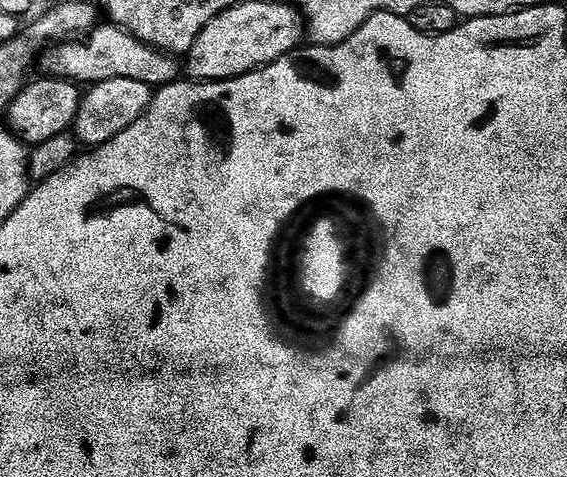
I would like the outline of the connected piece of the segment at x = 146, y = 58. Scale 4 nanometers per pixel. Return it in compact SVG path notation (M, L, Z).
M100 24L90 35L73 41L64 41L47 50L41 58L41 69L48 77L58 77L64 81L74 81L80 87L90 87L105 83L109 79L137 79L152 87L171 85L180 80L181 65L174 56L162 53L129 35L117 25Z

